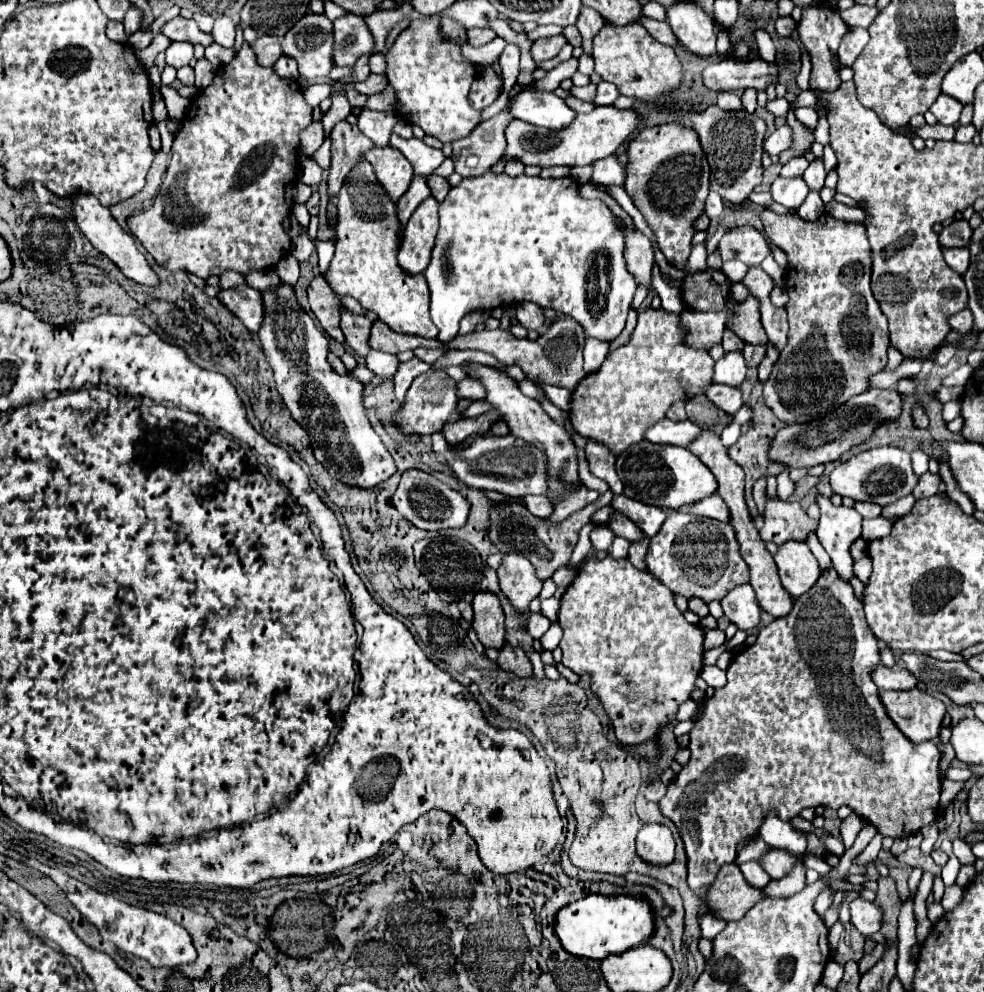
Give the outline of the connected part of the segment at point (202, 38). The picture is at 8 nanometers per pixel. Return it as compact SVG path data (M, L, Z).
M176 16L172 20L168 20L160 32L164 36L168 36L170 40L184 40L184 42L190 42L190 44L202 44L202 46L208 46L212 44L212 36L210 34L204 34L194 20L186 20L182 16Z

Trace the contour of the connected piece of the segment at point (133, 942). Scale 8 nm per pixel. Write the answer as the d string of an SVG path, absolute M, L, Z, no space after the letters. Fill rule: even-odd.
M30 860L30 866L40 870L40 872L44 872L46 876L50 876L66 892L68 900L80 910L80 914L86 916L100 930L102 938L112 942L116 948L120 948L124 952L130 952L134 956L140 956L140 958L148 960L152 966L174 968L174 966L190 964L190 962L196 960L196 948L192 944L190 934L180 924L172 922L170 918L166 918L162 914L156 914L156 912L150 912L150 910L144 910L144 908L130 906L130 904L126 904L122 900L116 900L114 896L106 896L106 894L86 886L84 882L70 878L62 870L48 868L46 864L40 864L38 860ZM156 948L162 950L160 956L156 956L156 952L154 952Z

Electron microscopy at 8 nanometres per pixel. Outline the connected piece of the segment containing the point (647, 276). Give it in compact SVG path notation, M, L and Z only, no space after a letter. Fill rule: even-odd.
M616 218L616 222L620 224L620 228L624 228L624 236L626 236L624 260L628 272L632 272L638 286L644 286L648 288L648 292L652 292L654 290L652 288L652 268L654 268L652 242L640 230L626 226L622 218Z

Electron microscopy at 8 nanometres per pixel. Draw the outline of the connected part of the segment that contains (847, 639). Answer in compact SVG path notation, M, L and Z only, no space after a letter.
M832 568L820 576L820 580L816 582L816 586L812 590L808 590L804 596L794 600L794 608L788 616L776 618L772 624L762 628L756 644L748 646L746 650L736 654L736 658L732 660L732 664L728 668L728 684L724 688L714 690L712 698L706 700L706 710L690 732L690 746L688 746L692 752L690 762L680 770L676 780L668 786L666 796L658 802L660 812L666 818L670 818L676 824L676 828L680 830L684 850L688 856L686 882L688 882L690 890L710 886L718 874L718 868L722 864L734 862L738 844L746 838L758 836L758 830L760 830L760 824L764 822L764 816L768 816L768 812L772 812L772 810L776 810L776 816L780 816L780 820L790 822L804 808L828 806L828 808L838 810L840 806L848 806L860 818L870 822L872 826L876 826L878 834L890 836L890 838L906 838L910 834L920 832L924 826L928 826L936 820L936 810L940 804L940 774L938 774L940 752L938 752L936 744L930 740L922 742L922 744L908 742L904 738L904 734L896 728L896 724L888 718L888 714L886 714L886 710L878 698L878 688L870 678L872 668L878 664L880 664L878 640L876 640L876 636L872 636L872 630L868 628L868 624L864 620L862 602L854 596L852 586L846 584L844 580L840 580Z

